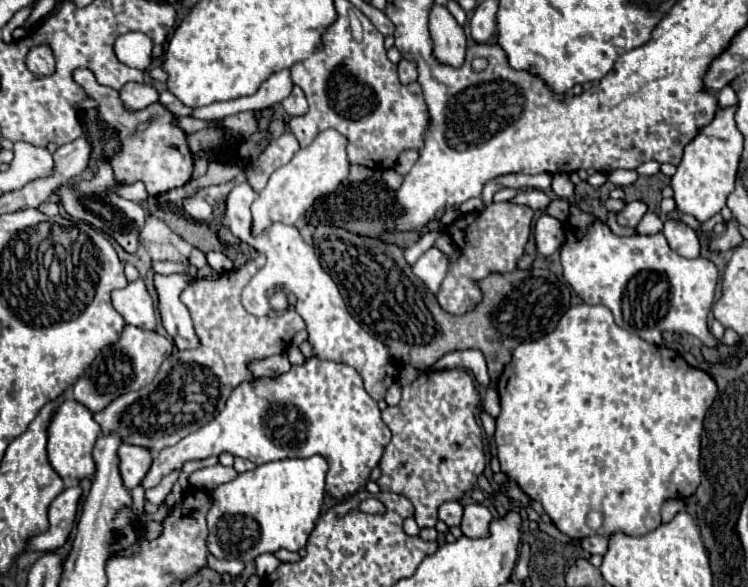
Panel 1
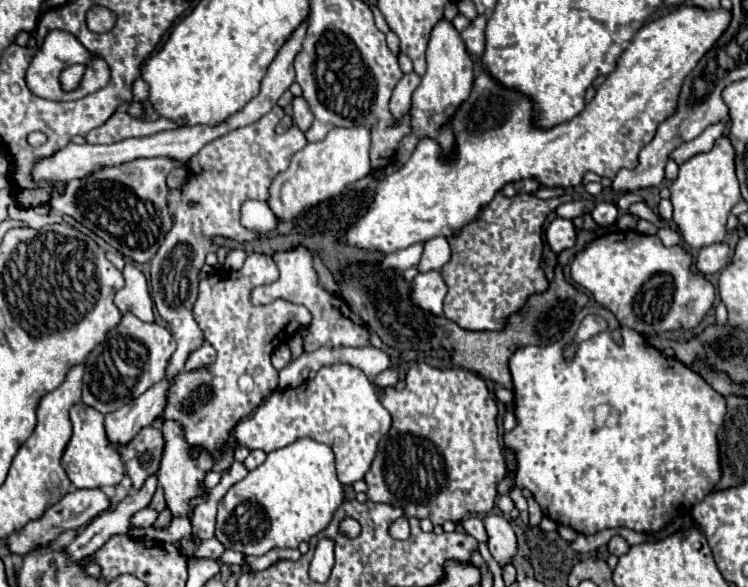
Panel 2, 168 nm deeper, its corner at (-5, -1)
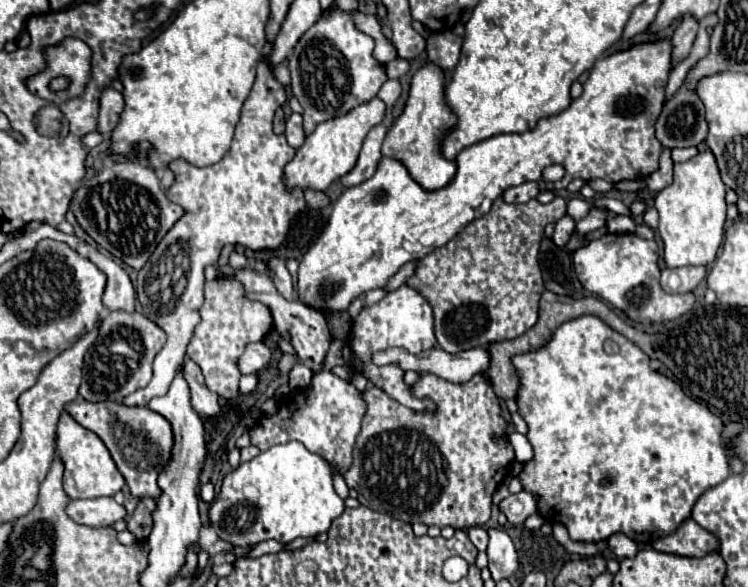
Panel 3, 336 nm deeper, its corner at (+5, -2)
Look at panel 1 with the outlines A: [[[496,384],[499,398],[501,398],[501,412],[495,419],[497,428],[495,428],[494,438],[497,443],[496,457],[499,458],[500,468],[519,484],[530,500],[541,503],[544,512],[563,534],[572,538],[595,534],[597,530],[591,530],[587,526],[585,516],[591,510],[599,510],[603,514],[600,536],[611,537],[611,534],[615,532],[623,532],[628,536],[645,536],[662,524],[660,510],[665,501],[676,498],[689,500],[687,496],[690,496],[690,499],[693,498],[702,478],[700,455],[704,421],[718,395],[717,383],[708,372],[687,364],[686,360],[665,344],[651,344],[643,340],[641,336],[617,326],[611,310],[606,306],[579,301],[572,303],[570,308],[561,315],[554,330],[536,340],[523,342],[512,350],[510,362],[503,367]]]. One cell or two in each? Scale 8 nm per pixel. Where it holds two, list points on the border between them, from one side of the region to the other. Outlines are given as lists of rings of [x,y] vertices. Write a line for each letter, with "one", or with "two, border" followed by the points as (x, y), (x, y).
A: one

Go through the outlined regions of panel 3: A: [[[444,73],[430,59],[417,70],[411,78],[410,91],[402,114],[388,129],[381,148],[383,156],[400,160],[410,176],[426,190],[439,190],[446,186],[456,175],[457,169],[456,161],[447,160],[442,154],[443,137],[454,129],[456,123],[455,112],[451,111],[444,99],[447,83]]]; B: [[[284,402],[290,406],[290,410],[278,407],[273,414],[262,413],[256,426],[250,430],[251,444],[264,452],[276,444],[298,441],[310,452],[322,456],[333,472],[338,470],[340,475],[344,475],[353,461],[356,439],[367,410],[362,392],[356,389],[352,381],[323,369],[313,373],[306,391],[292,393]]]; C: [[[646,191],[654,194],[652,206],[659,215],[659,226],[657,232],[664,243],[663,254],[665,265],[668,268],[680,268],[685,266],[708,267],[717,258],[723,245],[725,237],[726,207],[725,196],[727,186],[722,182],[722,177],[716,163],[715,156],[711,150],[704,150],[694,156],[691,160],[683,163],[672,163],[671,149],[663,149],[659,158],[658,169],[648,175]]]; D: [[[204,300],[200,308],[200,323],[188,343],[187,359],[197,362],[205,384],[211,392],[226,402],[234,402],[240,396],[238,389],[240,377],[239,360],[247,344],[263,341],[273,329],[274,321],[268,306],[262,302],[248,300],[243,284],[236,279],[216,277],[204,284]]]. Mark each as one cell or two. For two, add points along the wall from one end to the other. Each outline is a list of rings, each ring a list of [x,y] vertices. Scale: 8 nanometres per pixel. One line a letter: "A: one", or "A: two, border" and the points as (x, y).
A: one
B: one
C: two, border (674, 163), (672, 166), (672, 181), (654, 194)
D: one

